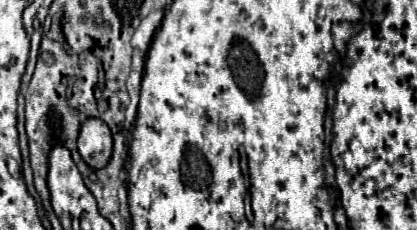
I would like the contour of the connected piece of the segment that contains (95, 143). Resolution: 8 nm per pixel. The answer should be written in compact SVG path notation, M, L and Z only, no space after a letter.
M88 117L88 121L84 121L84 125L80 125L78 153L94 169L102 169L110 161L112 135L104 121L100 121L96 117Z

